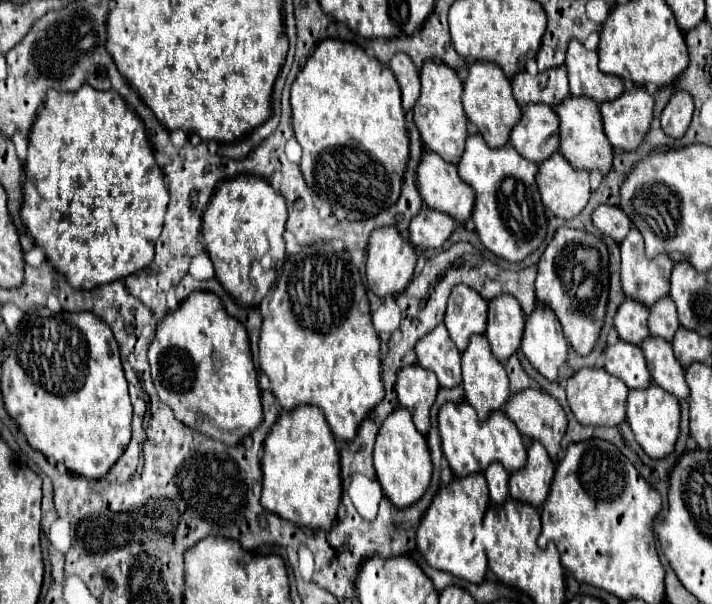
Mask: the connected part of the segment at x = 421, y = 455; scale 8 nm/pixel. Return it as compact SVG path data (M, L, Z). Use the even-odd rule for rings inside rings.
M395 408L389 418L381 424L377 440L375 440L375 452L373 452L373 466L377 472L377 480L385 492L385 496L399 508L415 504L427 490L431 482L431 456L427 448L427 440L423 434L415 430L411 412L407 408Z

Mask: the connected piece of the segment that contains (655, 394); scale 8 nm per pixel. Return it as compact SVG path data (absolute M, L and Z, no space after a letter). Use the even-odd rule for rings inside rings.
M651 384L645 390L631 390L627 398L627 422L635 434L635 440L643 446L643 452L653 460L663 460L675 450L679 438L679 400L657 384Z

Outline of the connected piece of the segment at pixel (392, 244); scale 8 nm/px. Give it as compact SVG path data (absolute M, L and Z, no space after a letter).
M385 226L371 232L369 246L367 246L367 282L375 296L385 298L385 296L401 294L403 288L407 288L407 282L411 282L413 278L415 262L417 262L415 248L401 238L395 226Z

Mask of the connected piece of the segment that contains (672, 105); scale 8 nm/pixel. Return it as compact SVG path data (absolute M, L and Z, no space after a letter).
M675 92L661 114L661 128L669 138L681 138L693 116L693 98L689 92Z

